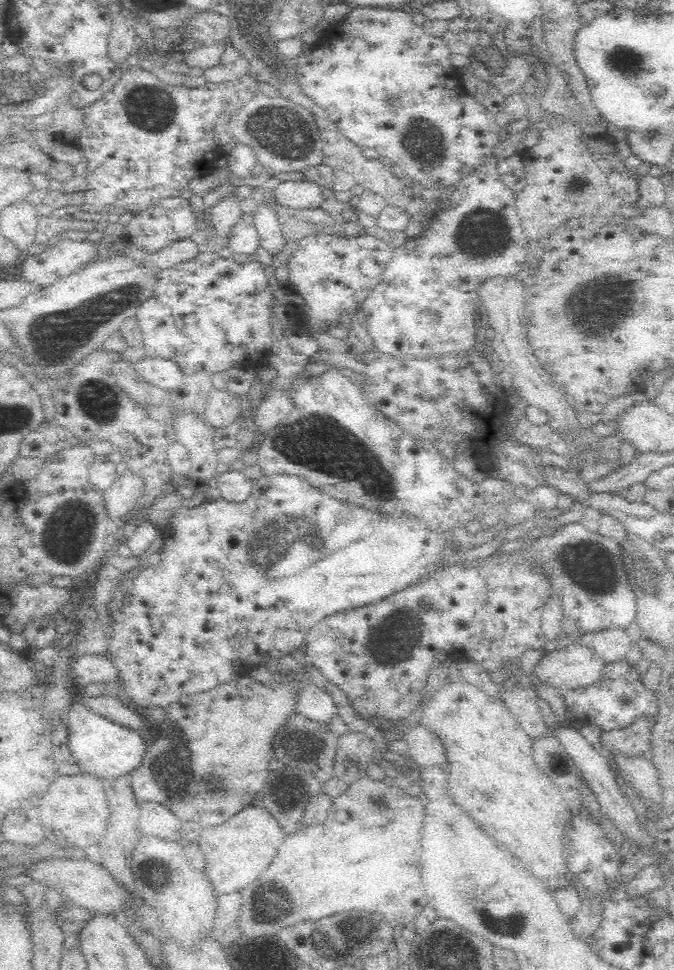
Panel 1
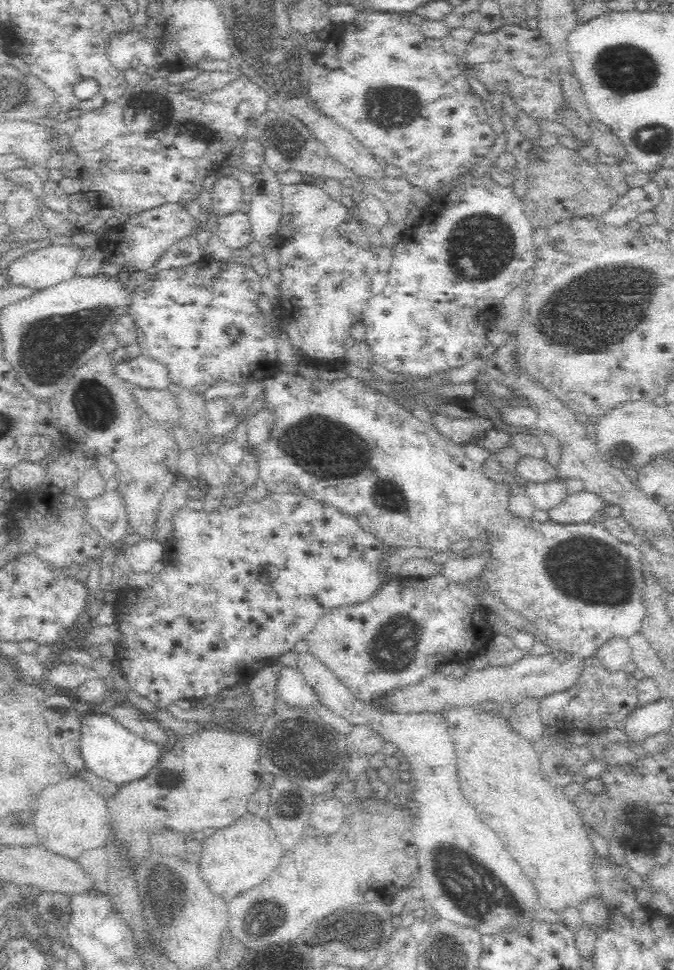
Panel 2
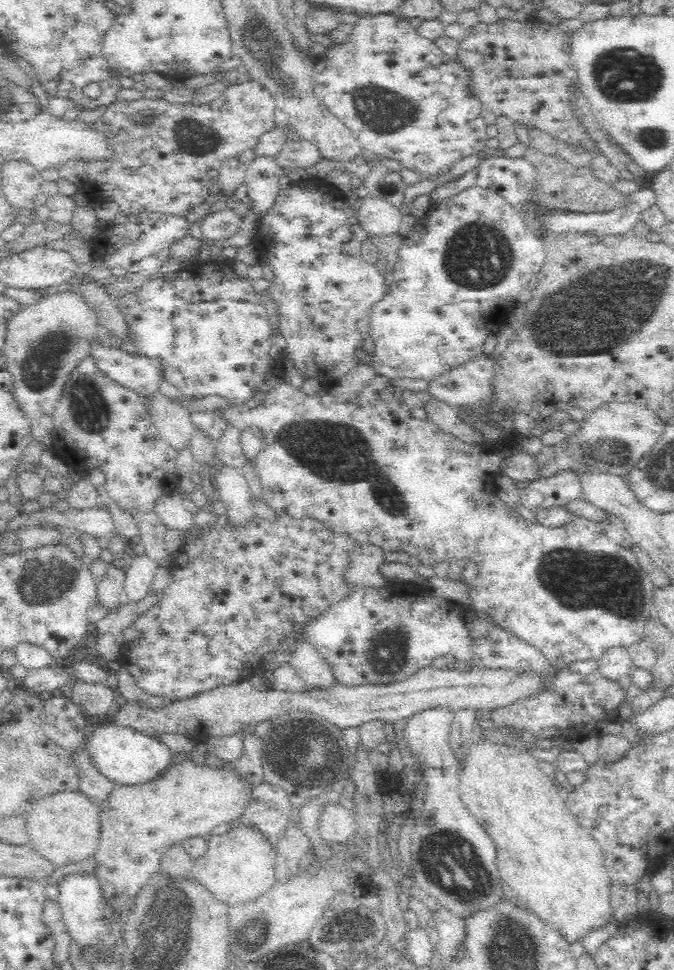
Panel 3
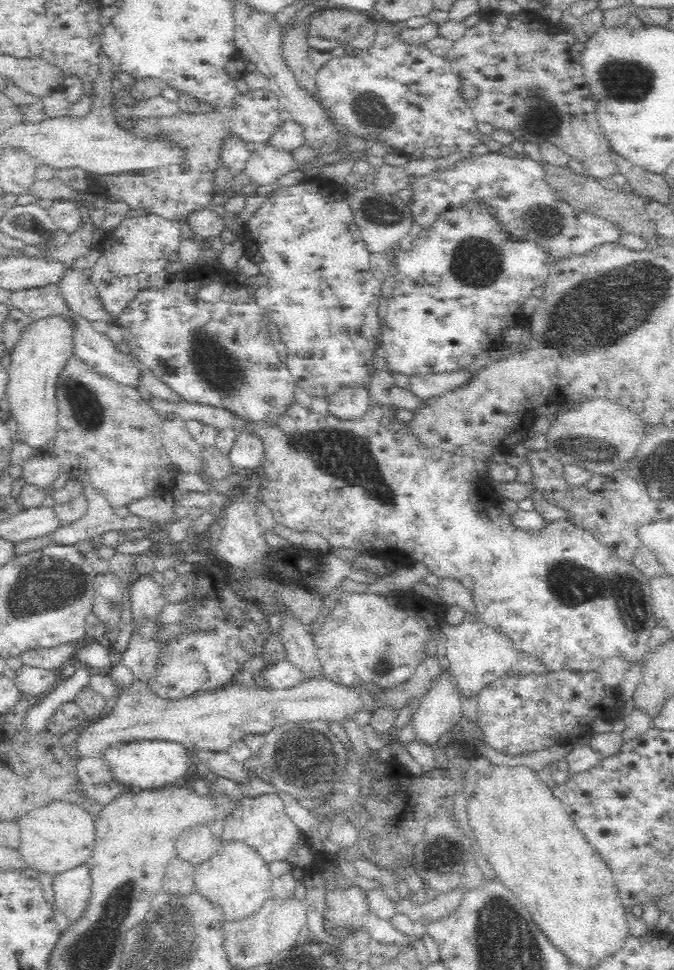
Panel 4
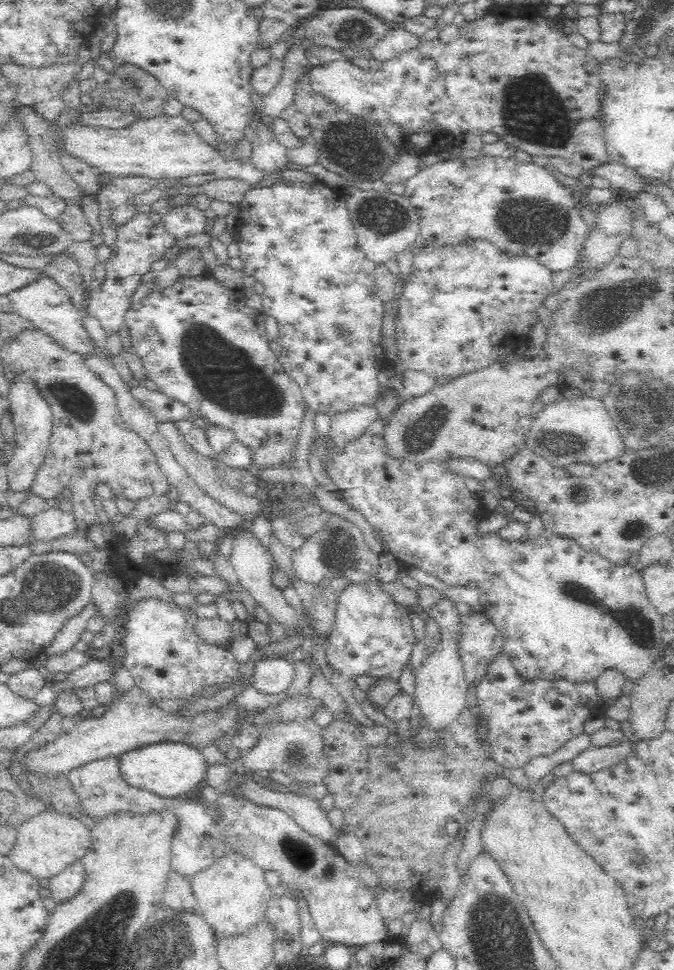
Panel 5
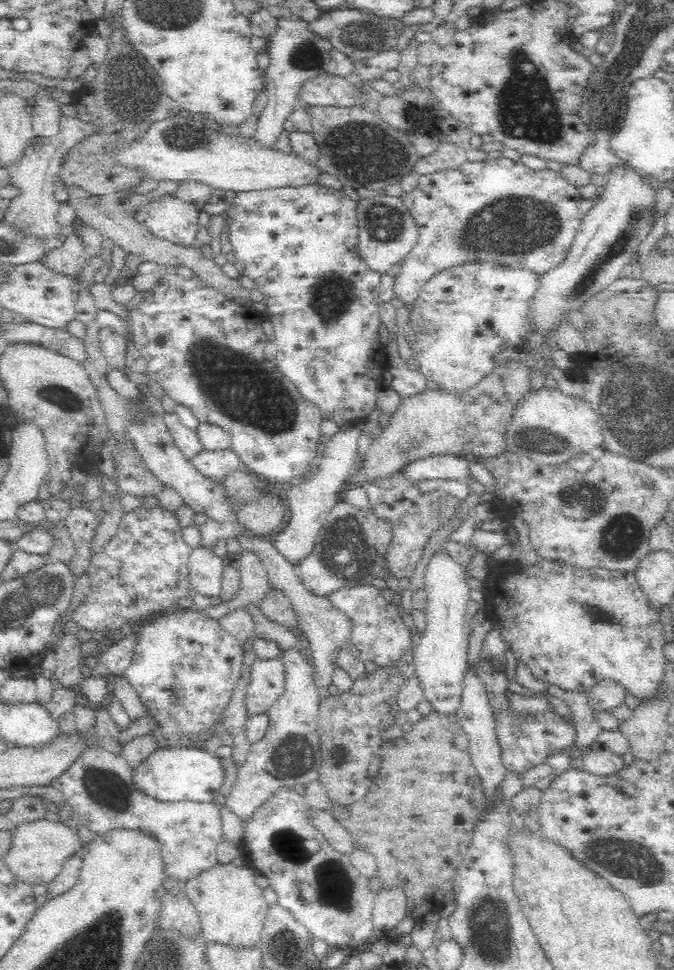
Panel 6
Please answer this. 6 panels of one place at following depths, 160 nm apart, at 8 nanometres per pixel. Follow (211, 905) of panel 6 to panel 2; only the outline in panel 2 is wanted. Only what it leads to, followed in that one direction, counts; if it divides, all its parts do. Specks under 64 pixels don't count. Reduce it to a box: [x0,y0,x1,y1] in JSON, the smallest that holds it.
[200,814,284,898]

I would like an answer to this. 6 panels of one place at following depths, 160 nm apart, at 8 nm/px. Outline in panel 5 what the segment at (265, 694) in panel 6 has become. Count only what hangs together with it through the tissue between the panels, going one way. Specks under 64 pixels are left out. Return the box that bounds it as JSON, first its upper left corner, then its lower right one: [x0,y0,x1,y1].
[253,657,294,694]

